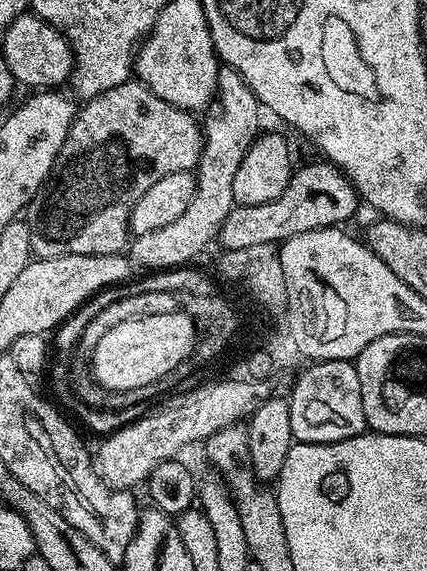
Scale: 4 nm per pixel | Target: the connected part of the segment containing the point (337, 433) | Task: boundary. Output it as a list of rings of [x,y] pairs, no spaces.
[[[327,360],[313,362],[297,378],[293,391],[287,394],[291,408],[291,432],[294,442],[310,442],[311,444],[331,444],[339,440],[351,440],[351,436],[366,433],[363,416],[363,392],[359,388],[359,372],[352,361]]]

